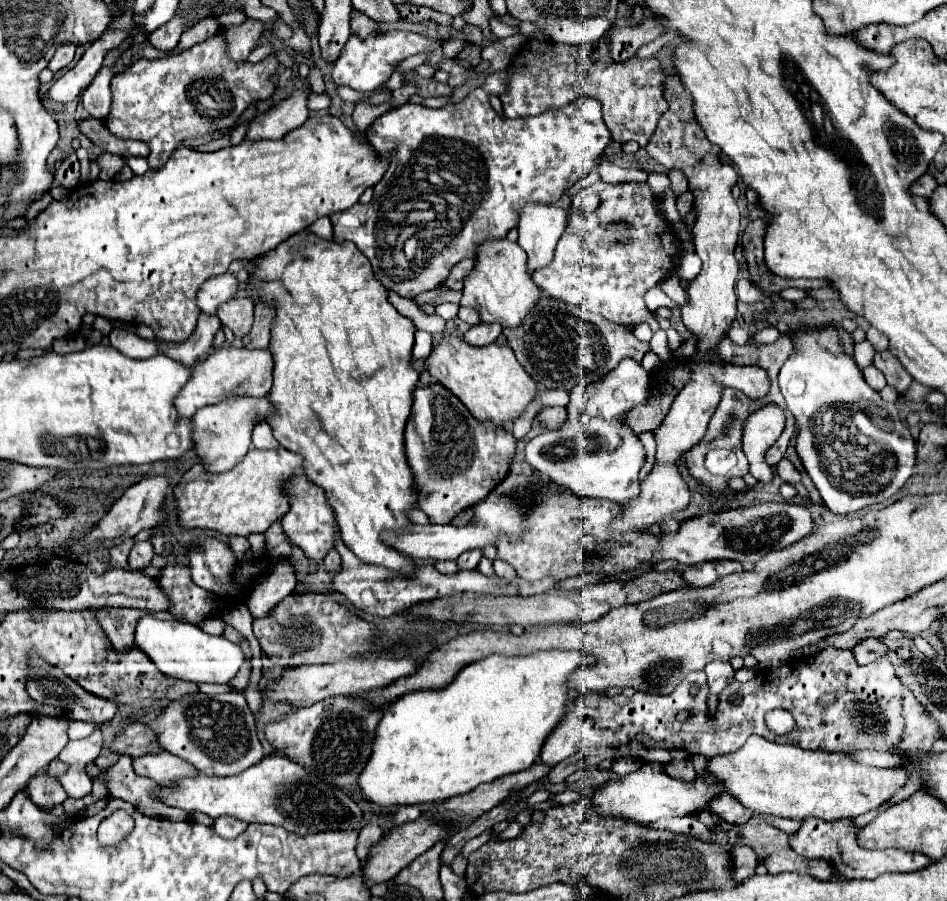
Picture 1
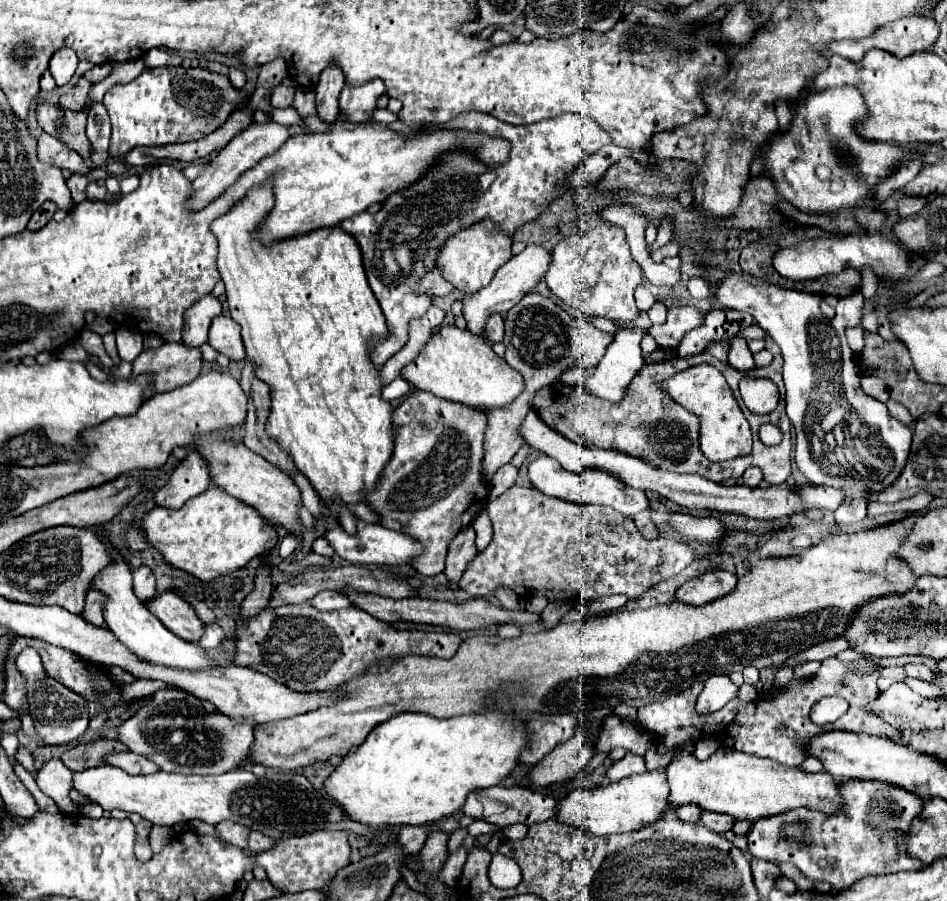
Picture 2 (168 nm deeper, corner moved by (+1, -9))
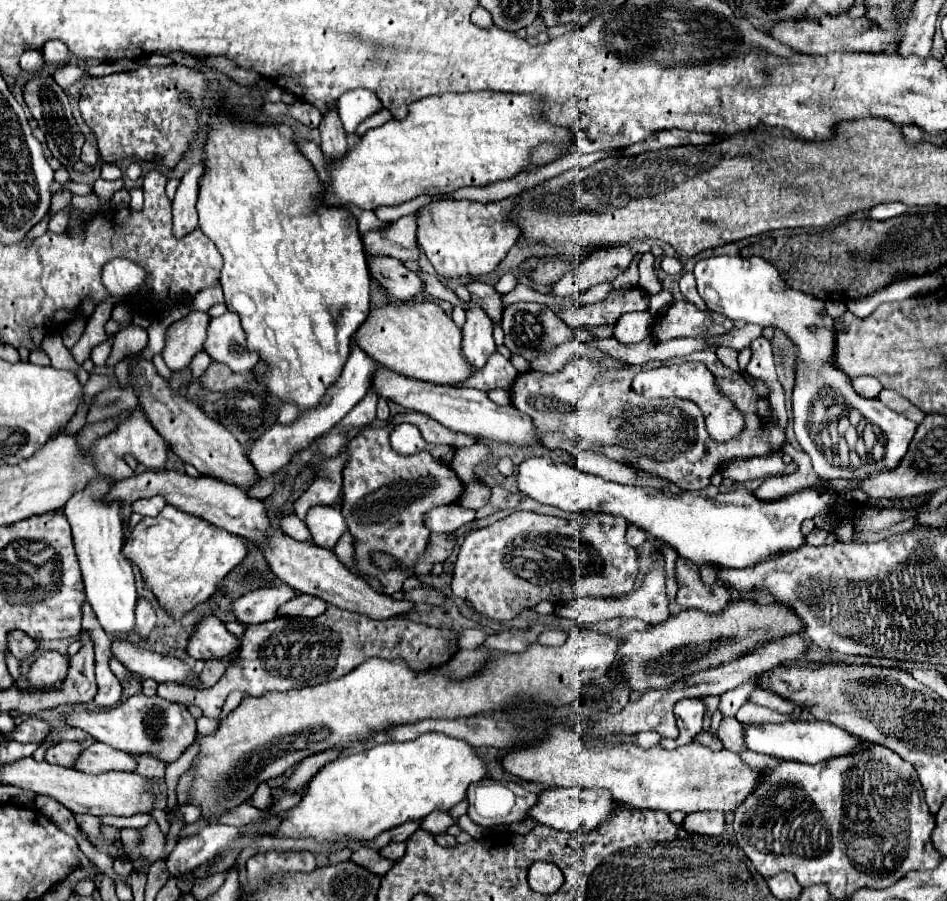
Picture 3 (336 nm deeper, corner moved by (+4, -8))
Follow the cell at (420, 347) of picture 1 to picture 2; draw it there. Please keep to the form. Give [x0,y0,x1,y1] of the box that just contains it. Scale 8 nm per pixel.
[382,377,410,401]

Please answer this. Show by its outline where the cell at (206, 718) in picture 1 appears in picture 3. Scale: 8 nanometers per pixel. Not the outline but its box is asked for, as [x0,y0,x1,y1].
[67,696,195,764]

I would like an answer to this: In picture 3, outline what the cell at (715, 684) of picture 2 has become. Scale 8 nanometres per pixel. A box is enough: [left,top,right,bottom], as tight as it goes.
[660,698,705,749]

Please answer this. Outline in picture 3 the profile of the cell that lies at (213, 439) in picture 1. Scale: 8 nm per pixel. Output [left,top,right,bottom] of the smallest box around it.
[133,496,165,516]

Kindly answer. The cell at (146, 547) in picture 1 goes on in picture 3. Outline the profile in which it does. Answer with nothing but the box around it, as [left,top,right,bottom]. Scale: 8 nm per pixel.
[137,598,155,636]

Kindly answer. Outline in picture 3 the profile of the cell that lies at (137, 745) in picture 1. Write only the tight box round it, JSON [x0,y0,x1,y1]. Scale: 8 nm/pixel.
[45,742,83,766]

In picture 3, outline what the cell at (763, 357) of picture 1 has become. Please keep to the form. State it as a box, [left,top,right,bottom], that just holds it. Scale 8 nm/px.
[513,348,787,490]

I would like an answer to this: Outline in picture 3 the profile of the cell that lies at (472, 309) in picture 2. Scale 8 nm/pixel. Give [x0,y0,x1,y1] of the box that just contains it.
[463,302,497,370]

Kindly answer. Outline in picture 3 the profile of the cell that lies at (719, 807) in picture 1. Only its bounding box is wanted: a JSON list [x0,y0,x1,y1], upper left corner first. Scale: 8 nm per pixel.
[683,812,725,836]

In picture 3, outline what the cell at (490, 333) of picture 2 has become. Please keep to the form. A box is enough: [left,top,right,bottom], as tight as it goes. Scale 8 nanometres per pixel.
[467,282,503,324]

